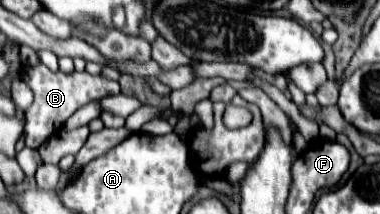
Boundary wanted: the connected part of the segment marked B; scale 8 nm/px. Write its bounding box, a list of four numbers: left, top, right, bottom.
[23,63,119,149]

